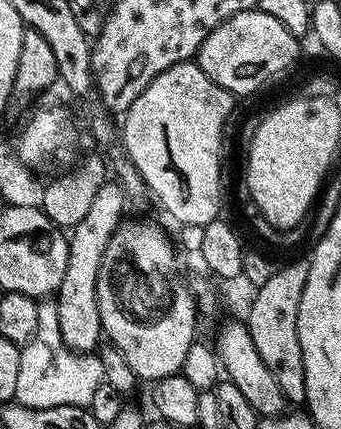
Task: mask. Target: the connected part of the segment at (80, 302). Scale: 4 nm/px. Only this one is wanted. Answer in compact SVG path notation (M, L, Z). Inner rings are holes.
M114 181L104 182L97 197L93 197L93 206L90 207L89 214L81 220L81 225L70 228L71 256L69 265L65 267L65 277L61 277L55 308L61 321L61 337L65 337L65 345L69 345L71 351L91 353L100 346L103 326L97 309L97 273L101 273L101 261L105 257L109 237L113 237L124 218L123 203L125 204L123 188Z

